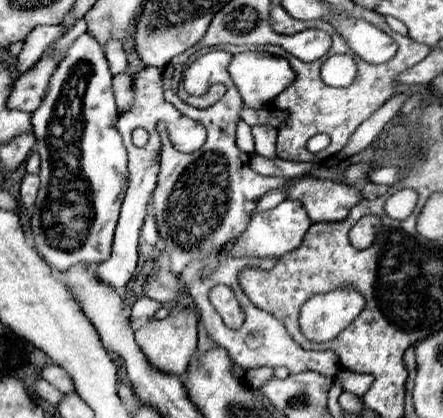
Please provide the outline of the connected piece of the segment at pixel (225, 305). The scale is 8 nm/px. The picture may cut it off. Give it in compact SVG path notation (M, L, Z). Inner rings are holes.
M215 286L211 290L211 294L209 294L209 300L215 306L215 310L219 312L219 316L223 318L223 322L225 322L227 328L237 330L243 324L245 316L241 312L241 308L239 308L239 304L237 304L231 288L227 288L227 286Z

